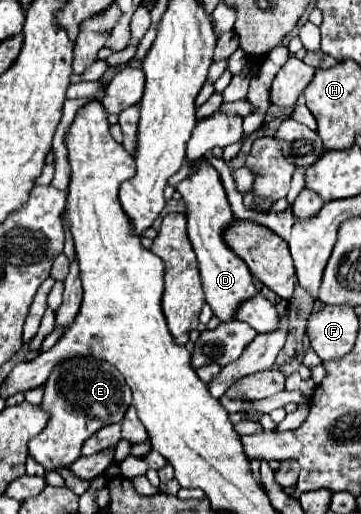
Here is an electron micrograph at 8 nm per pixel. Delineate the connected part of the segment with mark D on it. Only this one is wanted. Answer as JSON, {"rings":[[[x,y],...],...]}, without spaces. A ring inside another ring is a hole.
{"rings":[[[201,161],[201,165],[189,173],[187,179],[183,179],[177,185],[177,191],[181,193],[183,201],[185,201],[185,217],[187,217],[187,235],[191,241],[191,247],[197,255],[197,265],[199,265],[199,273],[201,273],[201,281],[203,281],[203,291],[205,291],[205,301],[211,305],[213,313],[221,319],[221,321],[229,321],[235,319],[235,311],[237,307],[257,295],[257,289],[253,285],[253,277],[245,265],[243,259],[239,259],[227,245],[223,239],[223,231],[225,227],[233,221],[233,211],[227,199],[227,193],[223,189],[221,177],[217,173],[217,169],[207,163]]]}

